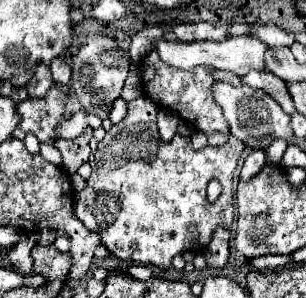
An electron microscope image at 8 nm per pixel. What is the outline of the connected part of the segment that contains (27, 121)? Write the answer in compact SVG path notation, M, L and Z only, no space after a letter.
M52 86L44 98L26 98L18 104L20 128L34 132L40 142L56 140L54 128L66 120L66 102L68 94L64 94L58 86Z

